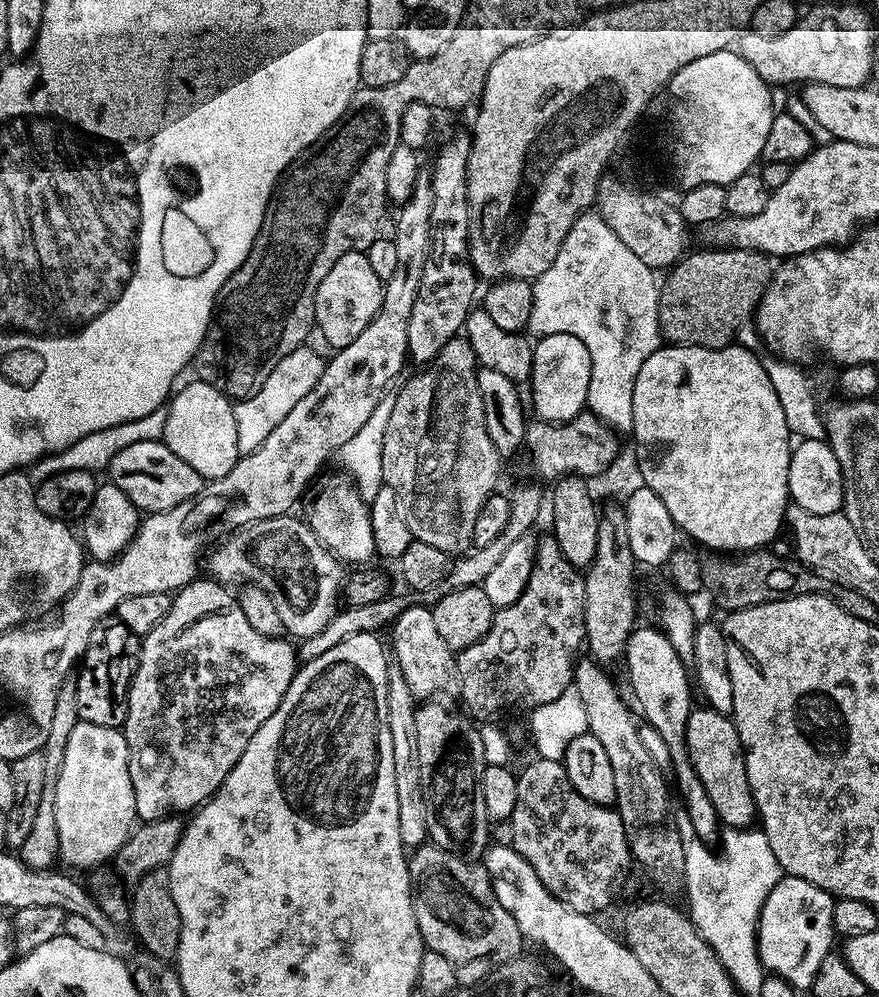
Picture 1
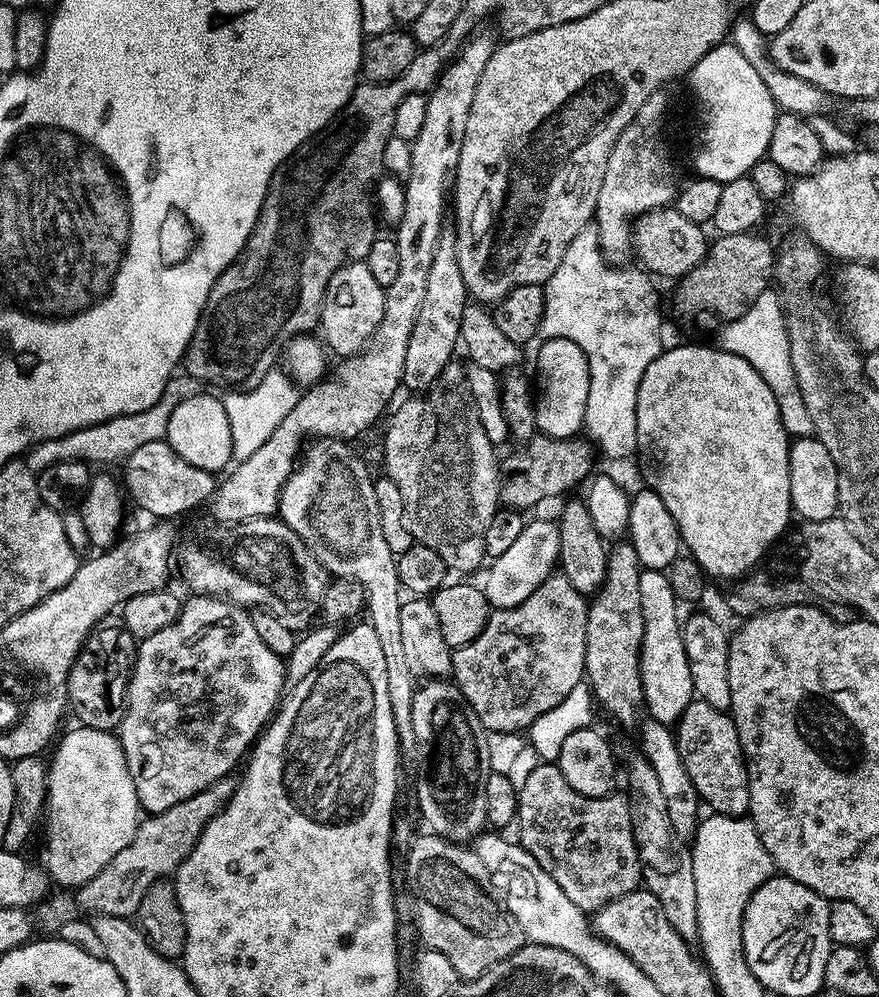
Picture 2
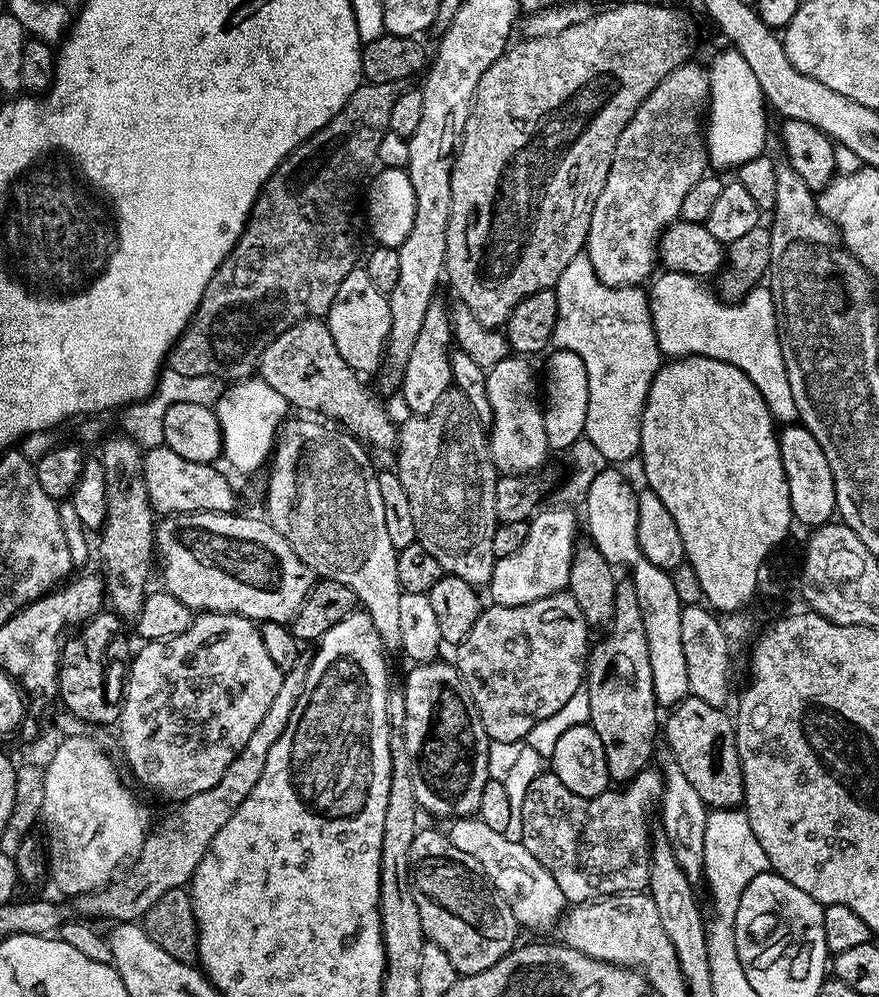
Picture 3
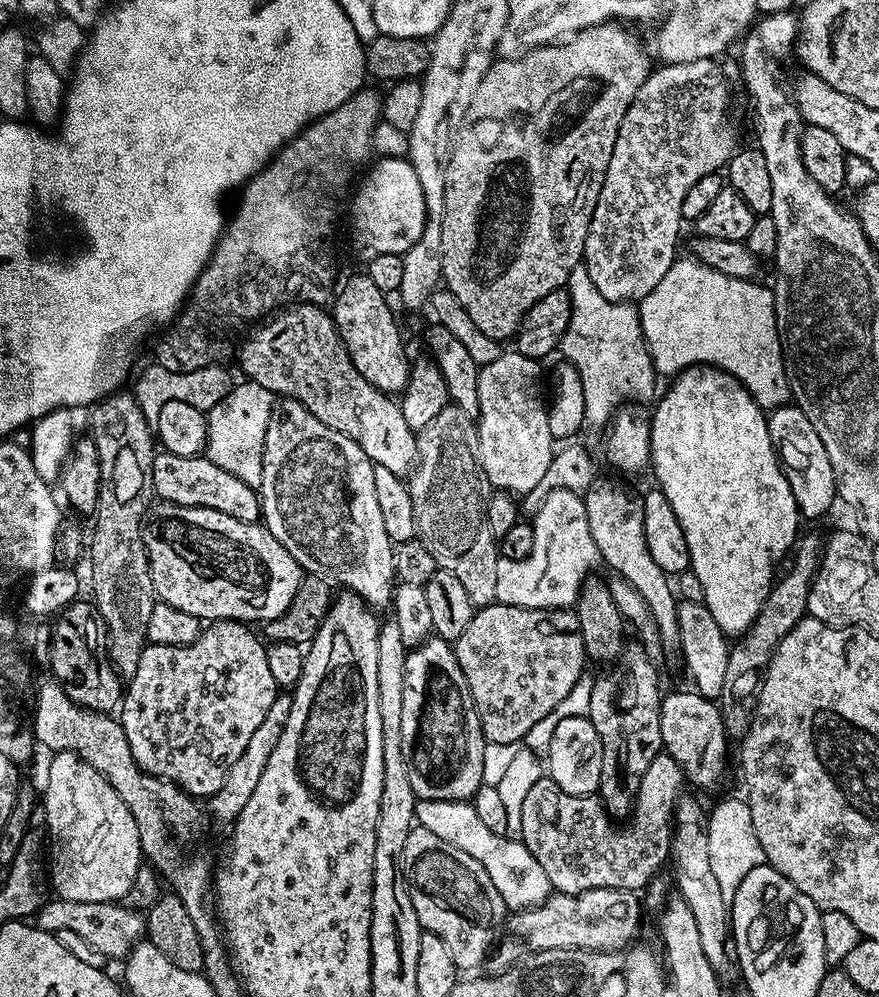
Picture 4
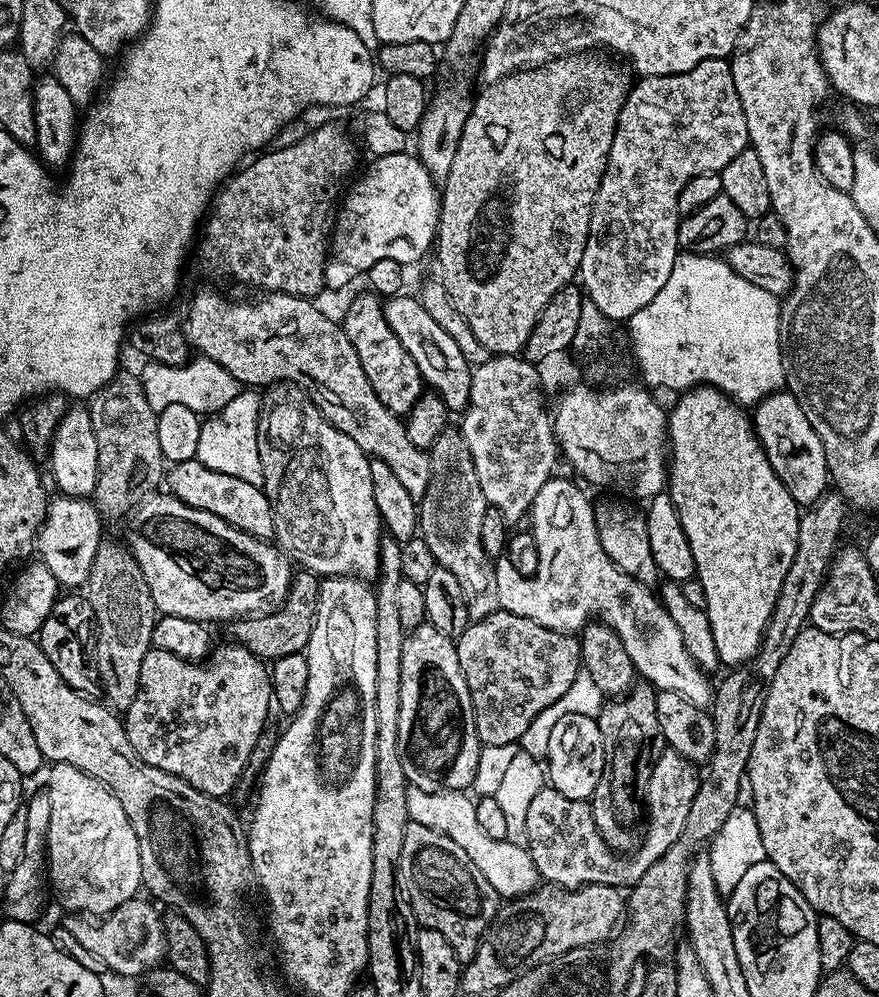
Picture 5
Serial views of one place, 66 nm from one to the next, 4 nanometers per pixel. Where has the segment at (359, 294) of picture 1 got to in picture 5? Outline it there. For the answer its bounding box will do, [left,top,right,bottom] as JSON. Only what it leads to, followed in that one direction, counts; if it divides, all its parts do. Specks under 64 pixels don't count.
[342,295,426,418]

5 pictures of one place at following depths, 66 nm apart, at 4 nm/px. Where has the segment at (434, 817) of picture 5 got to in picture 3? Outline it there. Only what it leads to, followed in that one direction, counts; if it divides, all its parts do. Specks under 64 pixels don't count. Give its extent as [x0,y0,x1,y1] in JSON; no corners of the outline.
[446,818,566,928]

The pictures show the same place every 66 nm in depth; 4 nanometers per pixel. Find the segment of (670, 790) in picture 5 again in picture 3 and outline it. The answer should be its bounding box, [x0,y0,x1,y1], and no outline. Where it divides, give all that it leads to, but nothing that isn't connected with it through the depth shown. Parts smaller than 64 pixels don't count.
[520,766,664,905]

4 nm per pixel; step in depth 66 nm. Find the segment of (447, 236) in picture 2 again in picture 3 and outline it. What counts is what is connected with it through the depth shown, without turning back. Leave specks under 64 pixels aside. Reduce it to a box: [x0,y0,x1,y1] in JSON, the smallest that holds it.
[398,298,454,416]

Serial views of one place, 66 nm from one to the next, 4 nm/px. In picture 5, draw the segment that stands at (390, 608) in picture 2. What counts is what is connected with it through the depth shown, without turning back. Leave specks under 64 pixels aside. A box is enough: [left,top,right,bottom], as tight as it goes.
[259,386,384,581]

